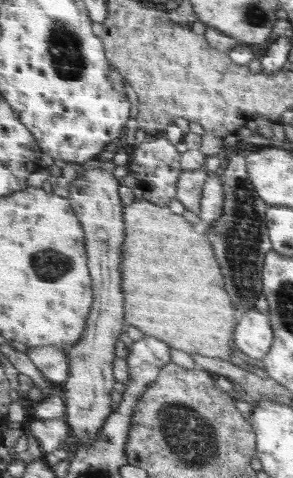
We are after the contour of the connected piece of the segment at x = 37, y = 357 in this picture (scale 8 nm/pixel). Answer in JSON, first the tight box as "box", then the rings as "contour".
{"box":[27,346,72,385],"contour":[[[59,346],[29,348],[27,354],[46,379],[54,385],[67,384],[72,374],[69,350]]]}

